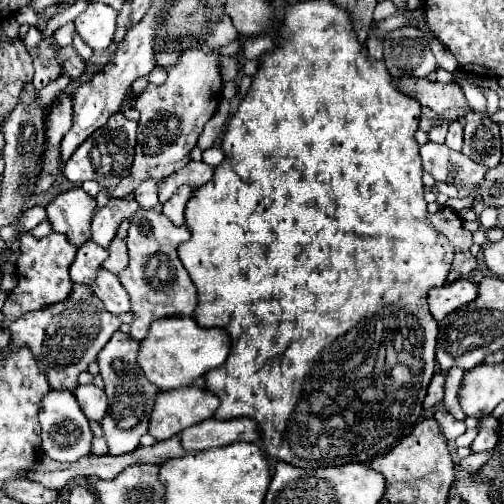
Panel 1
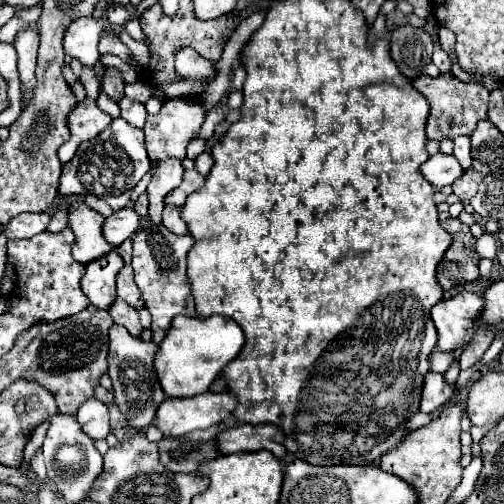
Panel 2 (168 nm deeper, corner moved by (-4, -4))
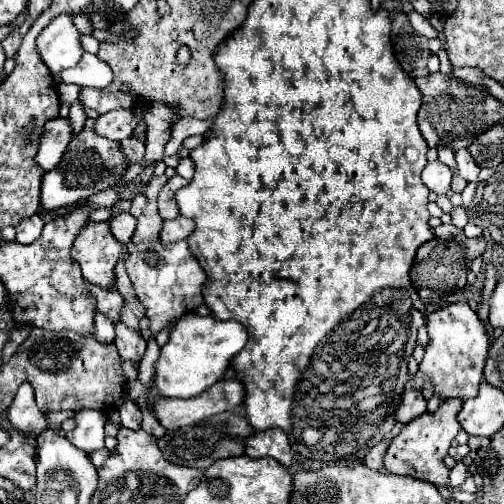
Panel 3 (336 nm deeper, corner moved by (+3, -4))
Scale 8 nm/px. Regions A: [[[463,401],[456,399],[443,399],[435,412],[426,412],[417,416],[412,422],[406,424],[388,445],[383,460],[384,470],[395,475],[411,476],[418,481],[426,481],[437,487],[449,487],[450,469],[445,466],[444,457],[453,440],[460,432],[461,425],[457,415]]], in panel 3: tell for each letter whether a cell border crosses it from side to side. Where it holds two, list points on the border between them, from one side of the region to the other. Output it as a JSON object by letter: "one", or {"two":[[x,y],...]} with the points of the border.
{"A":"one"}

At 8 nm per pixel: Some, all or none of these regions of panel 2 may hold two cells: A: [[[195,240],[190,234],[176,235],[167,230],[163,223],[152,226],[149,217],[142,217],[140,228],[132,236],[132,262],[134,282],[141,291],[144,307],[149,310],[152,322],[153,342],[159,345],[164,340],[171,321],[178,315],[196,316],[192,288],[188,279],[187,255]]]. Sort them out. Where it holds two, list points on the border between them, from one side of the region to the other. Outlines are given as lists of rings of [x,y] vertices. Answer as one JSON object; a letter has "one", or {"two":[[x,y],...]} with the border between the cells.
{"A":"one"}

